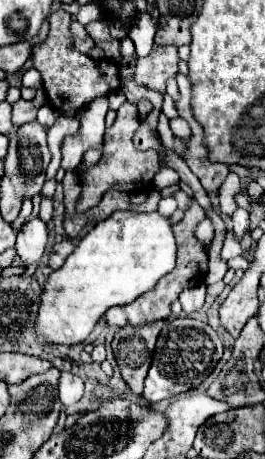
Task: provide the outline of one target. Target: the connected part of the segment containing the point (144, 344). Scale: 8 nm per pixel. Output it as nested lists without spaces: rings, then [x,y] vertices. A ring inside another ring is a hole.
[[[162,320],[146,326],[126,326],[120,328],[112,340],[114,358],[120,366],[122,378],[134,394],[140,394],[144,388],[144,378],[150,368],[154,344],[164,324],[166,322]]]

